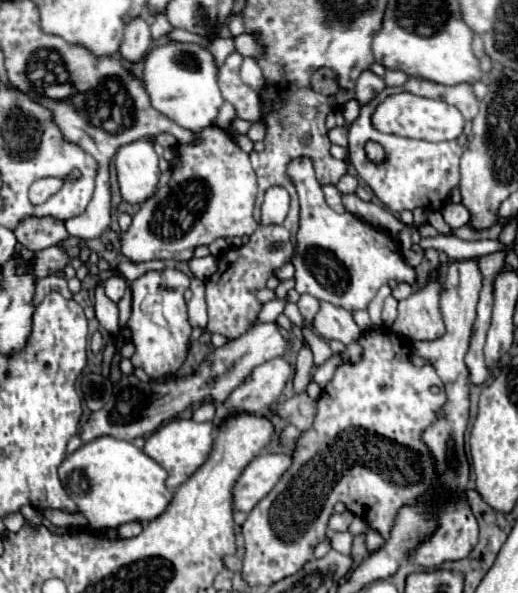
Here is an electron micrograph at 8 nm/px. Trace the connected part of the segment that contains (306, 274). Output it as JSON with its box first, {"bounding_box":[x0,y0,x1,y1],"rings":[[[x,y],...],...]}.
{"bounding_box":[288,158,416,310],"rings":[[[298,158],[288,164],[288,176],[292,178],[300,198],[300,222],[296,232],[296,248],[290,262],[296,268],[296,292],[310,294],[318,300],[332,302],[346,310],[366,308],[376,296],[380,286],[388,280],[416,282],[416,268],[412,268],[400,254],[394,240],[380,228],[374,228],[358,216],[336,212],[328,206],[322,186],[314,176],[312,160]]]}

